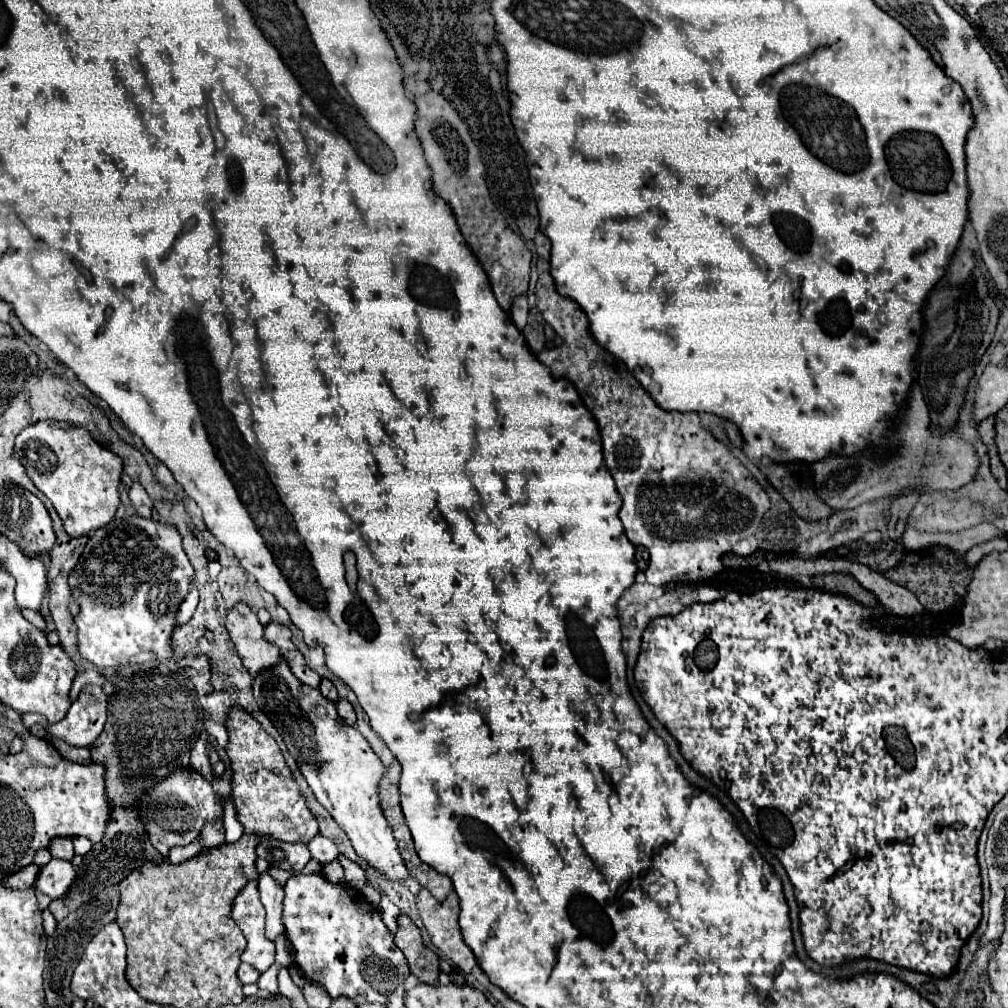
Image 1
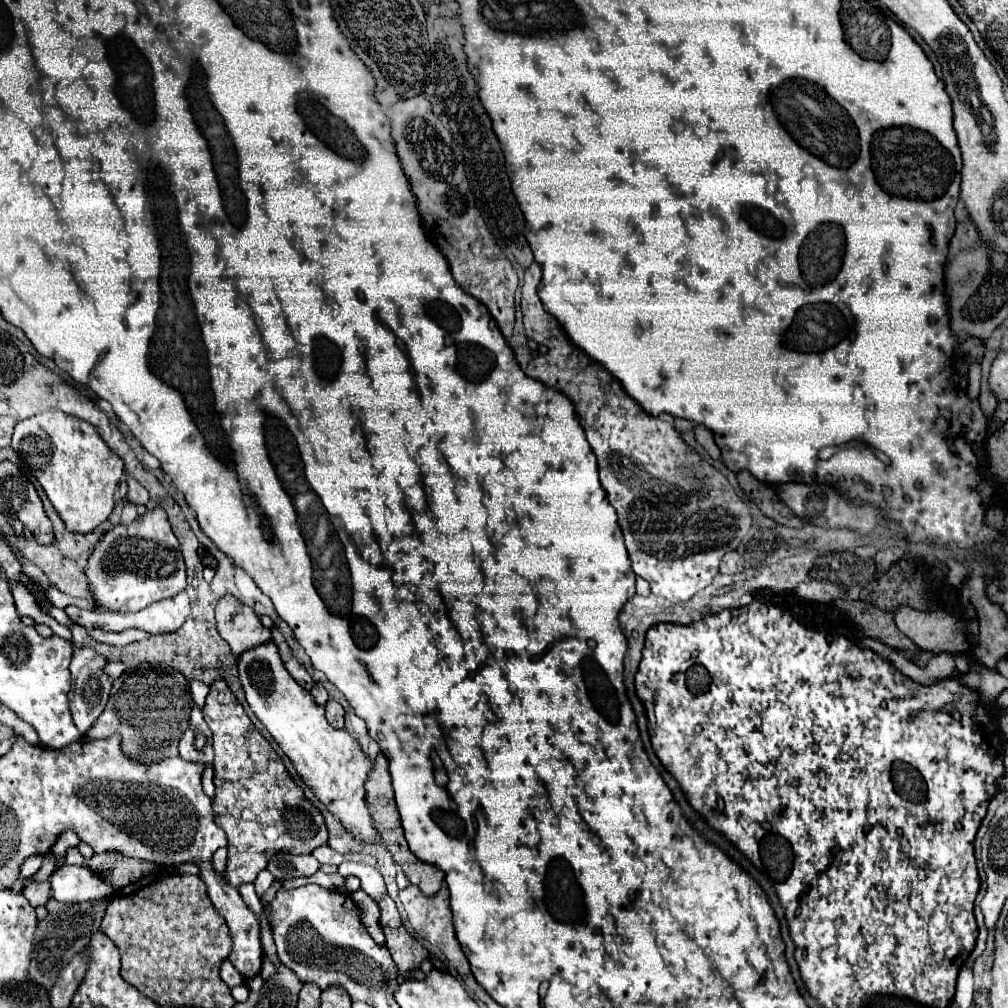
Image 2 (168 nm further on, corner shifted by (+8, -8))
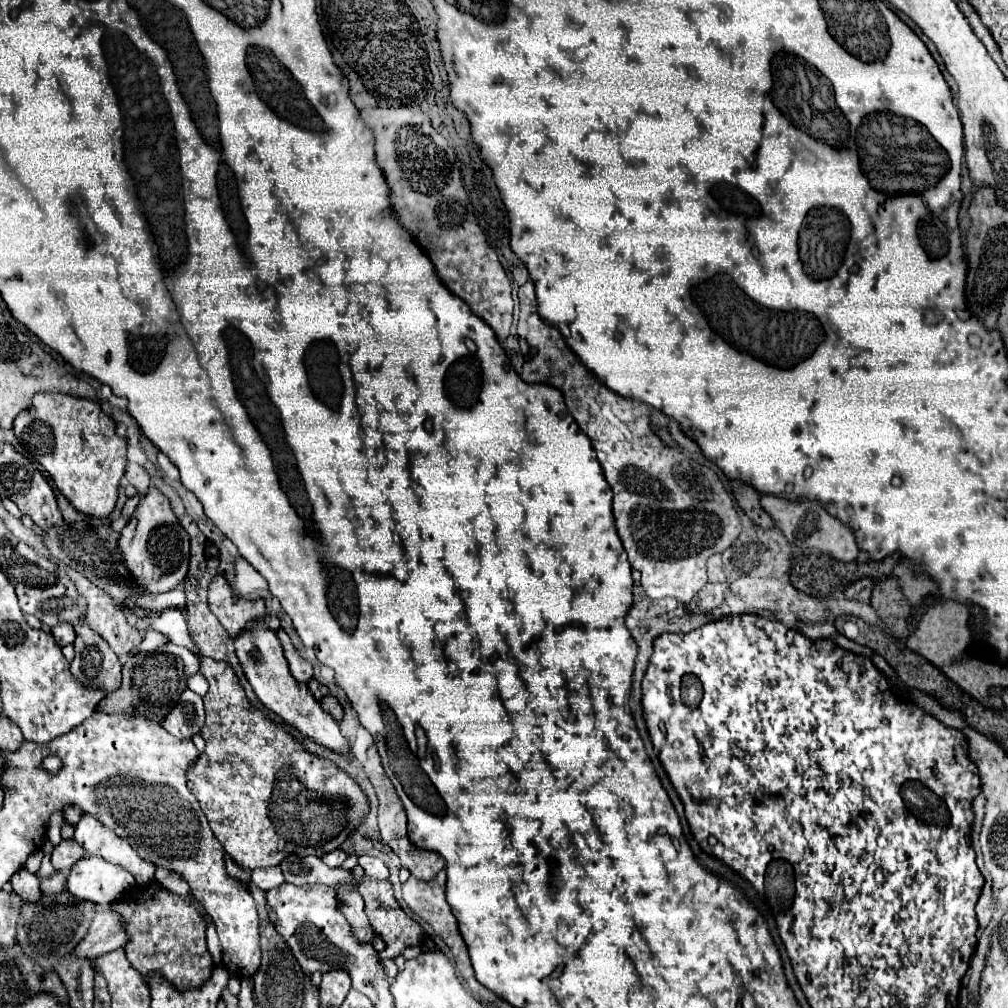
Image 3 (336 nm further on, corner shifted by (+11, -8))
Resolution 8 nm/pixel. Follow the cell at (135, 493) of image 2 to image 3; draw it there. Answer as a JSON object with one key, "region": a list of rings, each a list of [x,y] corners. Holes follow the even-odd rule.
{"region":[[[129,463],[127,471],[125,471],[125,479],[137,489],[139,497],[143,497],[147,493],[147,489],[149,489],[149,473],[141,465]]]}

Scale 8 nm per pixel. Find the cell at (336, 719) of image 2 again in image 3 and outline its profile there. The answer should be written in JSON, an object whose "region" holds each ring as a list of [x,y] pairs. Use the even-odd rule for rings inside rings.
{"region":[[[327,695],[327,697],[323,697],[319,703],[321,703],[323,711],[327,711],[329,715],[333,715],[335,721],[341,721],[341,719],[343,719],[343,709],[341,709],[341,705],[339,705],[339,701],[337,701],[335,697]]]}

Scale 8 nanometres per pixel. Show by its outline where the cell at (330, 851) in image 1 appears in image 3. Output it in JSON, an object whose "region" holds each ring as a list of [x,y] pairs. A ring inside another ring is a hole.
{"region":[[[335,849],[335,851],[331,851],[331,853],[325,853],[321,859],[323,859],[323,863],[329,865],[329,867],[339,867],[339,865],[345,861],[345,857],[347,857],[345,851]]]}

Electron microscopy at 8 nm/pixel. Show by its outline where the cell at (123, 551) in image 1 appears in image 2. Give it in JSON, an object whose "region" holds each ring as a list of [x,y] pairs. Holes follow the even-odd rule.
{"region":[[[156,507],[146,511],[130,525],[118,525],[108,531],[88,559],[86,577],[94,603],[104,611],[140,611],[160,599],[174,597],[186,589],[186,565],[180,543],[172,533],[166,511]]]}

